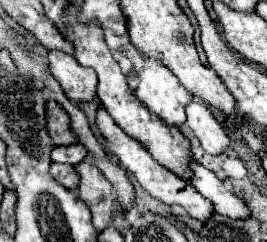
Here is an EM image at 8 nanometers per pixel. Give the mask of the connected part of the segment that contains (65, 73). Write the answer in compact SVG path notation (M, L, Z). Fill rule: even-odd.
M49 50L47 52L49 70L53 78L61 84L69 100L93 100L97 92L97 74L91 68L77 64L71 54Z

